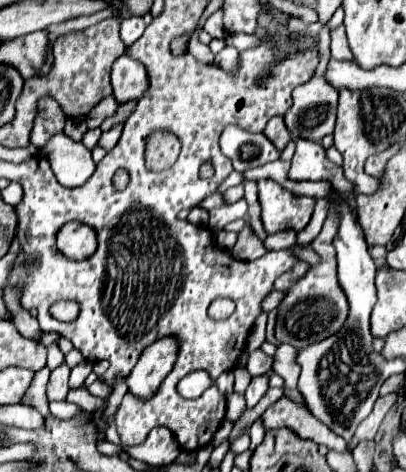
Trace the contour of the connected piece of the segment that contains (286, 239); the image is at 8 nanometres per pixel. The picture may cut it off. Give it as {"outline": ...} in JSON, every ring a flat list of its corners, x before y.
{"outline":[[282,230,282,232,276,232,276,234,270,234,266,240,264,240,264,246,268,250,282,250,282,248,290,248,296,244,296,232,294,230]]}

